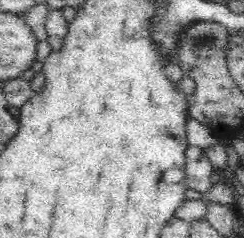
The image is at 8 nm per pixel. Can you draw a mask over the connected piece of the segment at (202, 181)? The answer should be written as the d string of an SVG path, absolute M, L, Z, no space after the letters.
M188 145L185 150L185 165L183 178L186 189L193 189L197 192L207 192L212 186L210 176L216 169L209 162L209 158L203 153L203 149Z

